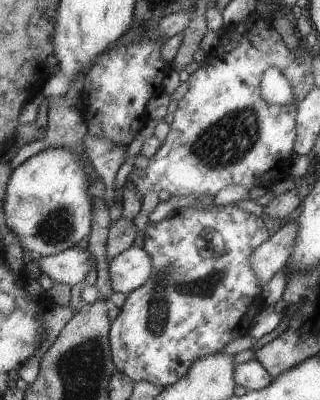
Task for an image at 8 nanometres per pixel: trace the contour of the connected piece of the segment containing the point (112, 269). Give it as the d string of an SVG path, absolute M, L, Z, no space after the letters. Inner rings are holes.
M135 246L128 247L119 255L113 256L108 267L112 291L126 294L143 285L153 270L151 257L142 247Z

